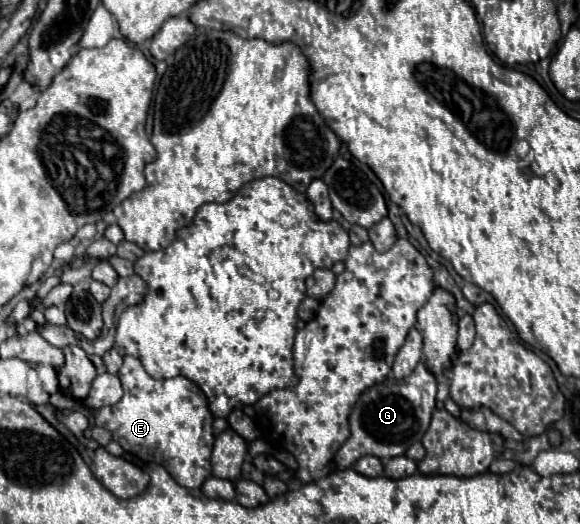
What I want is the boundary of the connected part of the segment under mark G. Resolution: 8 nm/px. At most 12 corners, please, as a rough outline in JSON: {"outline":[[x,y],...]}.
{"outline":[[420,359],[408,377],[364,391],[350,437],[334,455],[392,459],[424,437],[436,375]]}

